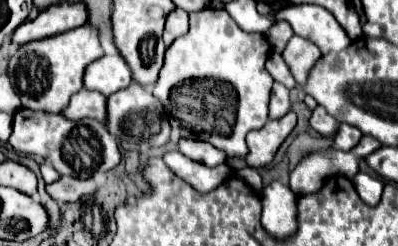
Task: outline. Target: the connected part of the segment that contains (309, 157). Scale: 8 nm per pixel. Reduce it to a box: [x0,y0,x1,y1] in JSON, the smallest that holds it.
[291,135,381,195]

